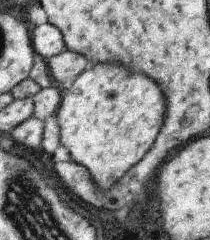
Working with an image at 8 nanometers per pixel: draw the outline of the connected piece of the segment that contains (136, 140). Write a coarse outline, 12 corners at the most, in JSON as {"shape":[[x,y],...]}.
{"shape":[[90,65],[55,115],[103,195],[166,113],[145,75]]}

